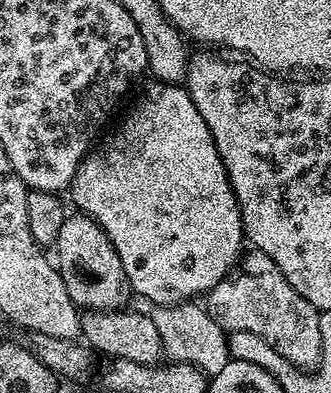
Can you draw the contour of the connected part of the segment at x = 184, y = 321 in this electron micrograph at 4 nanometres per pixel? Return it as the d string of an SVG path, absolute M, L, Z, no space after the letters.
M196 302L157 305L151 309L150 315L158 330L163 355L169 361L196 365L207 377L224 370L230 359L229 339L227 333L207 314L205 307Z

